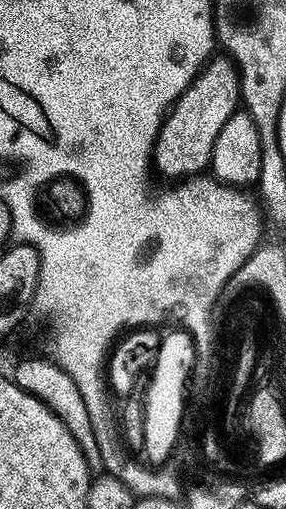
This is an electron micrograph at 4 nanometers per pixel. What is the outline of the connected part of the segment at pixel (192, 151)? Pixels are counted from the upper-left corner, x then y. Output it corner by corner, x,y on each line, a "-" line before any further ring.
210,58
198,71
189,88
172,104
157,132
151,158
157,162
157,167
163,174
173,178
170,180
196,176
193,175
196,171
201,171
204,167
206,170
212,164
215,137
219,137
219,129
223,129
223,125
227,125
230,117
239,110
241,74
232,59
217,58

